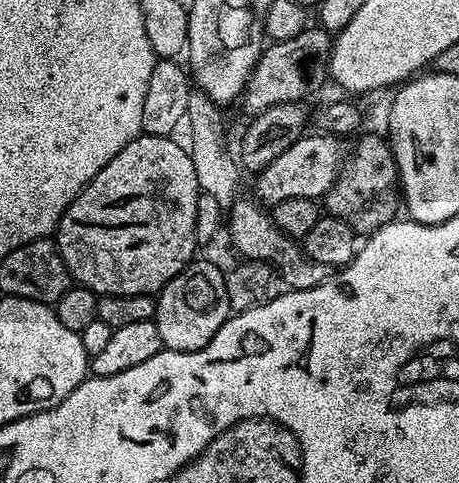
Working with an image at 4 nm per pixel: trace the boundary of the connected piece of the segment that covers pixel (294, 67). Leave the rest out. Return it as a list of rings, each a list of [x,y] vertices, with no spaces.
[[[308,28],[302,30],[297,36],[293,36],[293,40],[285,40],[284,42],[271,42],[264,49],[263,55],[257,60],[257,64],[253,68],[253,72],[247,81],[247,89],[241,95],[241,103],[250,112],[258,112],[265,108],[273,108],[277,104],[285,104],[286,102],[302,103],[303,98],[307,98],[319,85],[329,78],[329,59],[331,57],[332,35],[322,28]]]

